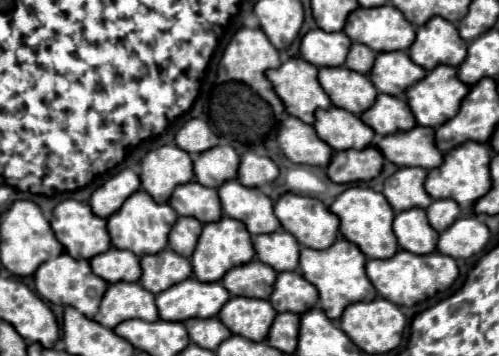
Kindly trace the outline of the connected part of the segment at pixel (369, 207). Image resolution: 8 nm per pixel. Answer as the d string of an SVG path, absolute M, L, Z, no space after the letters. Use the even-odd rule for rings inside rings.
M351 186L341 196L335 198L335 202L331 204L331 212L341 218L341 234L349 242L357 244L367 258L383 258L385 260L385 258L391 258L399 250L395 232L391 228L395 212L381 192L375 192L371 188Z

